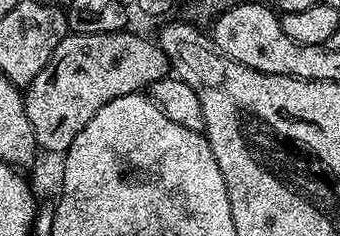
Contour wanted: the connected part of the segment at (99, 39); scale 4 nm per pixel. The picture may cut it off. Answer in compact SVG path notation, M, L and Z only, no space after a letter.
M109 32L108 34L72 34L57 44L49 64L41 68L41 72L31 85L26 87L25 101L27 103L27 115L29 124L33 124L33 136L35 137L36 147L43 150L59 150L66 152L77 140L77 132L93 120L93 116L109 100L117 100L126 94L137 94L146 91L151 83L168 77L171 70L171 59L163 51L158 41L142 38L139 34L132 32Z

